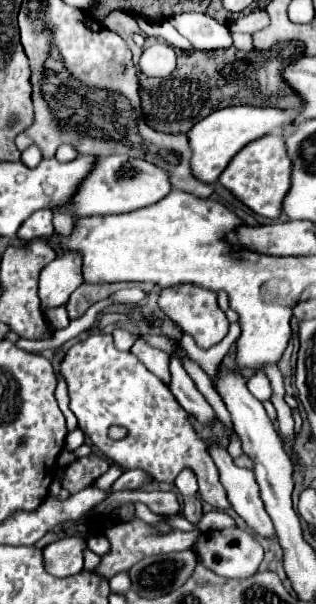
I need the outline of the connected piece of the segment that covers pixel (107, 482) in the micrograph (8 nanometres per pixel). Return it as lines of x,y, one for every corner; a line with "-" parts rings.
118,465
110,466
109,470
95,481
95,485
107,491
123,472
124,470

